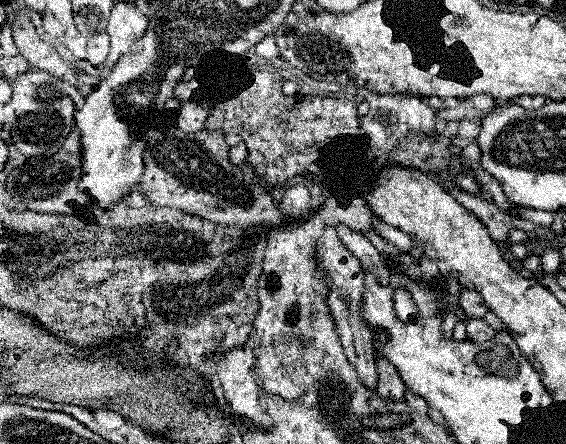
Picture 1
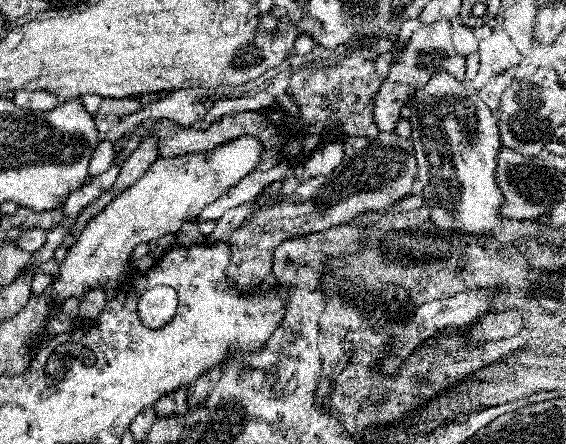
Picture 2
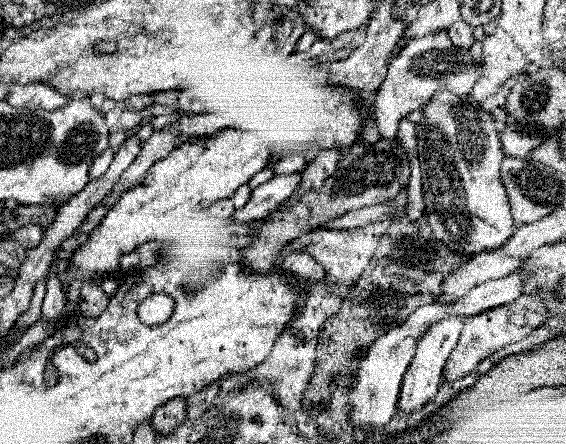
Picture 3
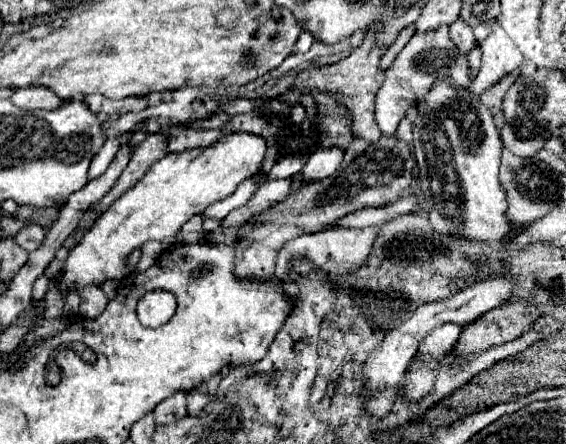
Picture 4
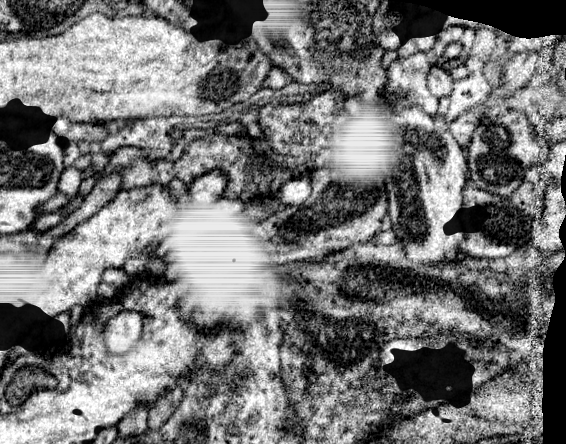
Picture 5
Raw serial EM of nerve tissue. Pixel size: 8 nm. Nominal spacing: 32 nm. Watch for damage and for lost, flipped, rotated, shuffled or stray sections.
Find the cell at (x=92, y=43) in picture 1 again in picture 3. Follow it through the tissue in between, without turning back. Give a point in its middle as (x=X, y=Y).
(x=461, y=36)

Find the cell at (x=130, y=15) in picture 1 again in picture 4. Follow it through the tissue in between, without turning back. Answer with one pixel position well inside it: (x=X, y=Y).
(x=428, y=56)

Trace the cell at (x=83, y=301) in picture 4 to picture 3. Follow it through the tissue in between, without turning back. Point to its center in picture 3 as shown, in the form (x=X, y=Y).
(x=92, y=302)

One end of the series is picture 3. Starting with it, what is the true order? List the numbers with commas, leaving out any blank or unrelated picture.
3, 4, 2, 5, 1

